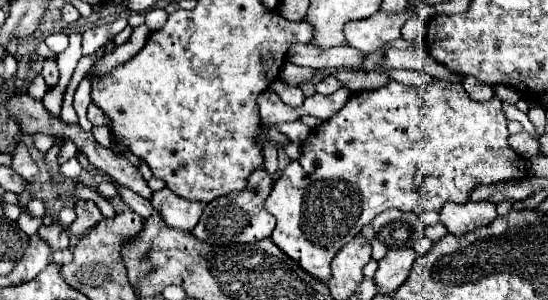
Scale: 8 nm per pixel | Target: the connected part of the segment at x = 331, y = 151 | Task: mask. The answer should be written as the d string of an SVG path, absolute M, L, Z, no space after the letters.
M390 80L386 86L378 88L378 90L366 90L366 92L356 92L350 96L350 100L346 102L346 106L334 114L330 120L322 122L320 126L312 128L308 138L302 142L302 156L294 162L288 164L282 170L280 180L274 184L268 200L266 200L266 210L278 220L276 228L272 232L272 240L280 246L280 250L284 250L284 254L288 254L292 260L296 260L304 270L308 270L308 274L322 278L322 282L328 282L330 278L330 262L334 258L334 254L346 244L350 242L366 224L370 224L380 212L388 210L388 208L398 208L404 212L416 212L422 214L424 210L436 210L440 212L444 202L466 202L470 190L476 184L496 184L496 182L506 182L506 180L520 180L528 176L528 166L526 160L520 158L510 146L508 146L508 128L506 128L506 114L502 110L502 100L498 96L492 96L490 100L484 102L476 102L468 96L468 92L464 90L464 86L460 82L452 84L446 80L432 80L428 86L406 86L400 84L396 80Z

